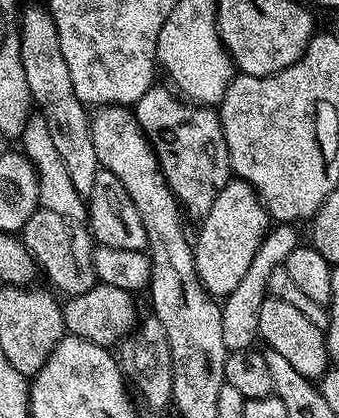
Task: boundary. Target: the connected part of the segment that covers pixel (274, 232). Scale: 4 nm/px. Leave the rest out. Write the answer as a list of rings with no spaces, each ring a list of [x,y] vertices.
[[[277,223],[265,232],[259,249],[255,249],[255,257],[251,257],[251,265],[247,273],[243,273],[239,285],[231,289],[231,293],[224,296],[221,303],[223,317],[223,345],[226,352],[248,351],[259,339],[259,309],[263,309],[263,301],[269,295],[269,278],[277,267],[284,267],[287,253],[299,245],[297,227],[292,223]]]

